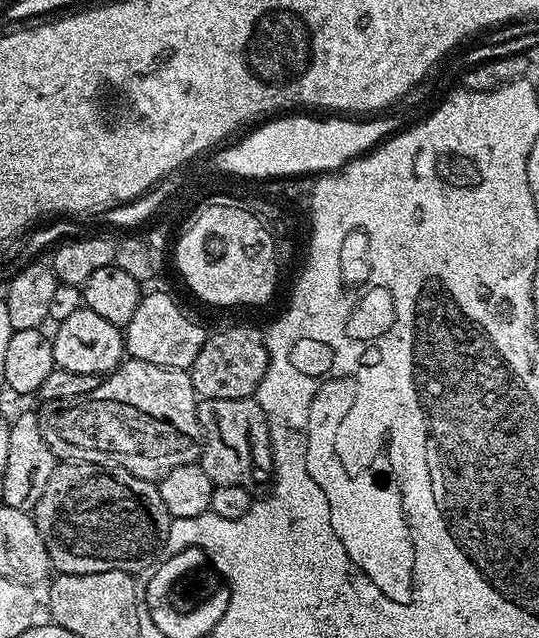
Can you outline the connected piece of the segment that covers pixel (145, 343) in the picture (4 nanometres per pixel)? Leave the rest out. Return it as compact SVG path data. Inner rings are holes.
M151 293L140 296L137 311L133 319L125 326L125 353L128 358L145 363L157 363L161 367L190 370L193 359L197 359L197 351L201 351L205 330L191 317L183 314L183 309L167 293Z

